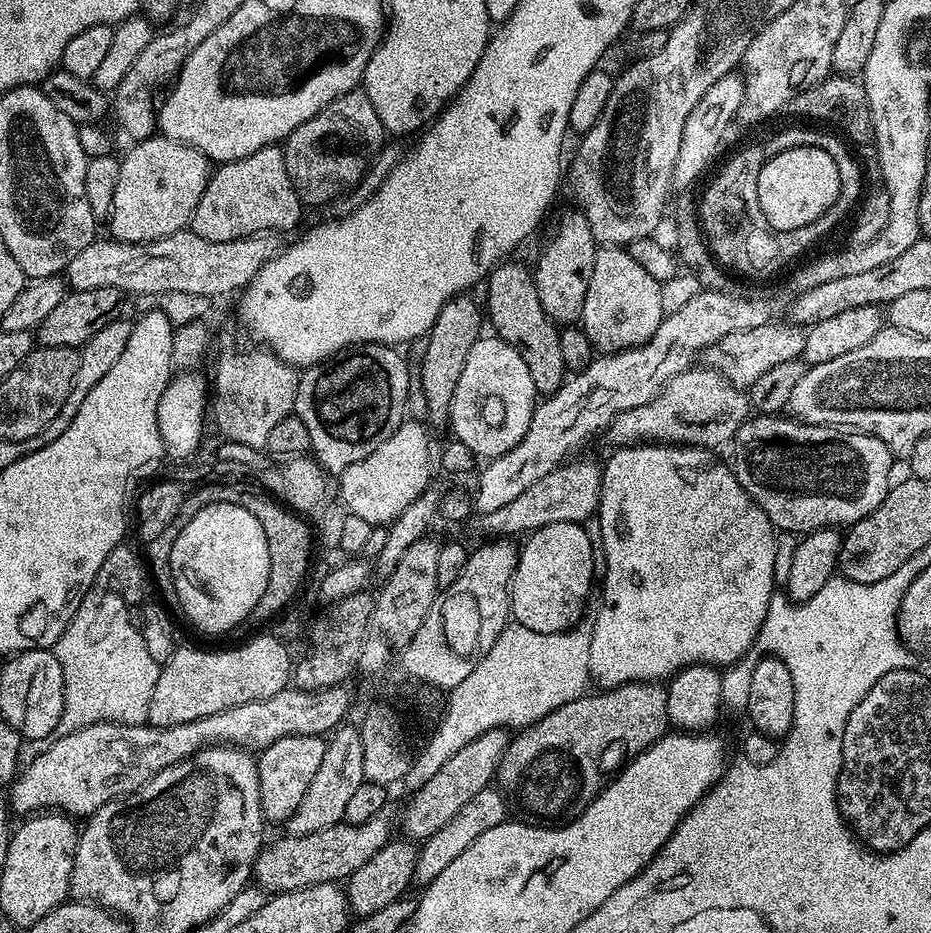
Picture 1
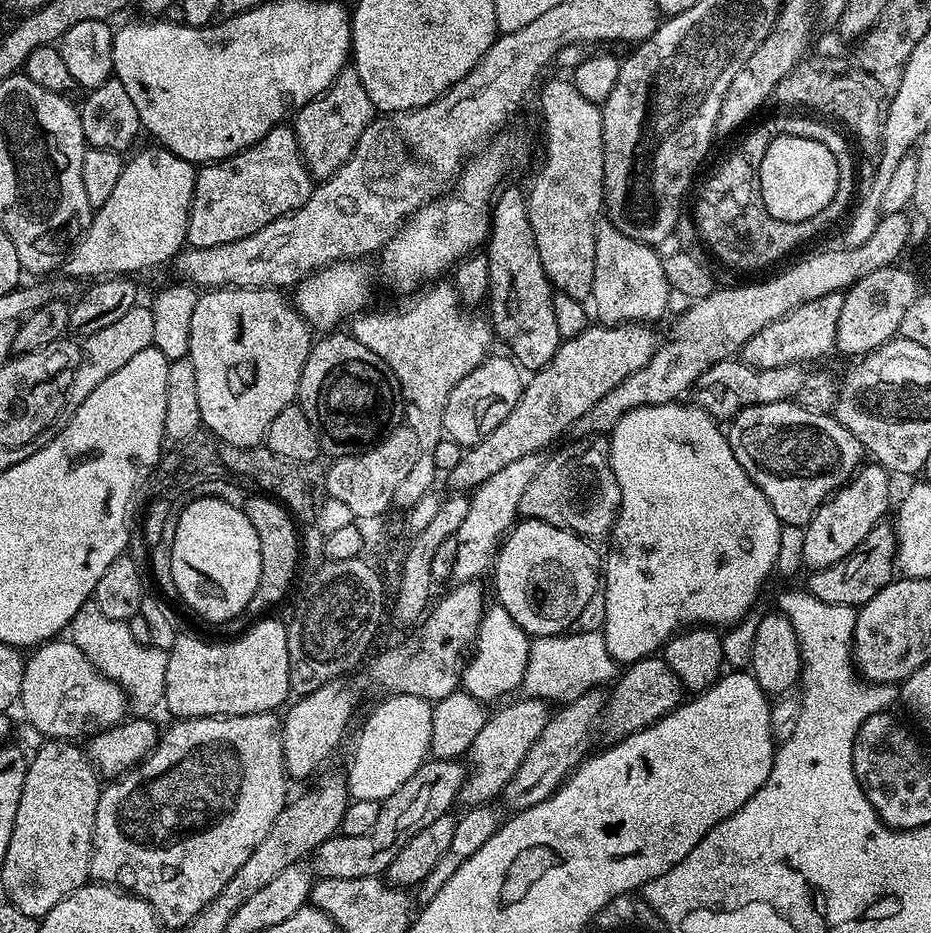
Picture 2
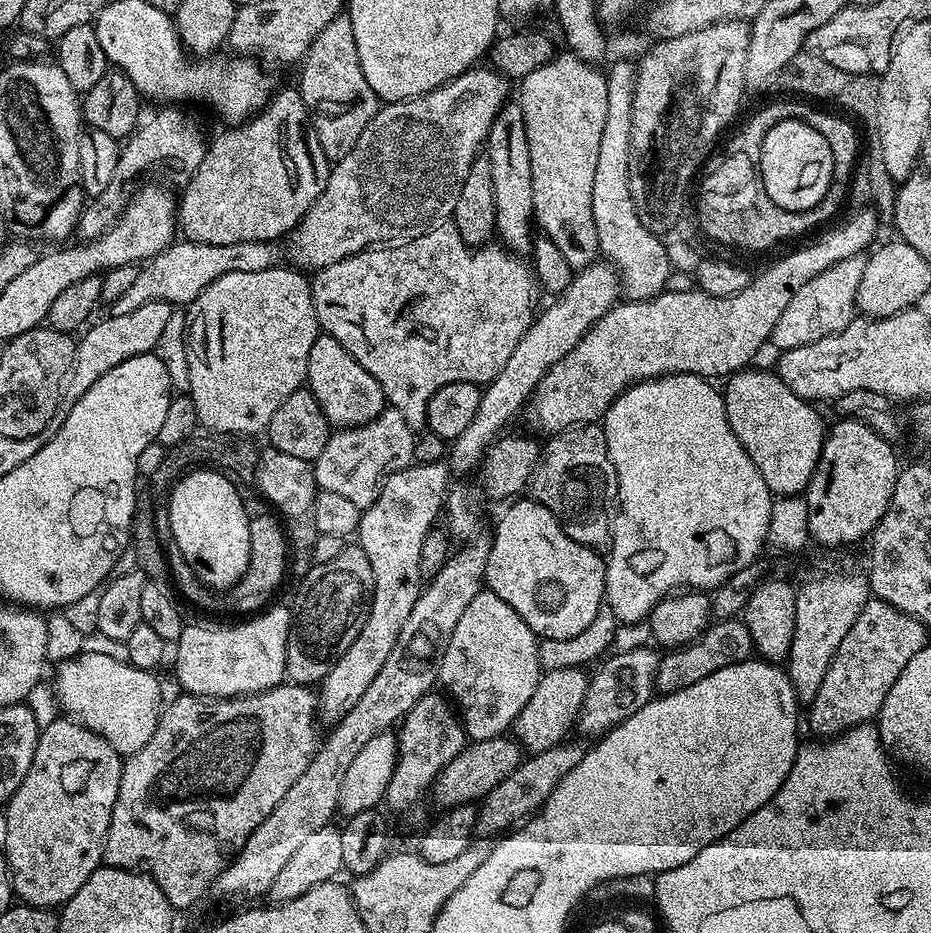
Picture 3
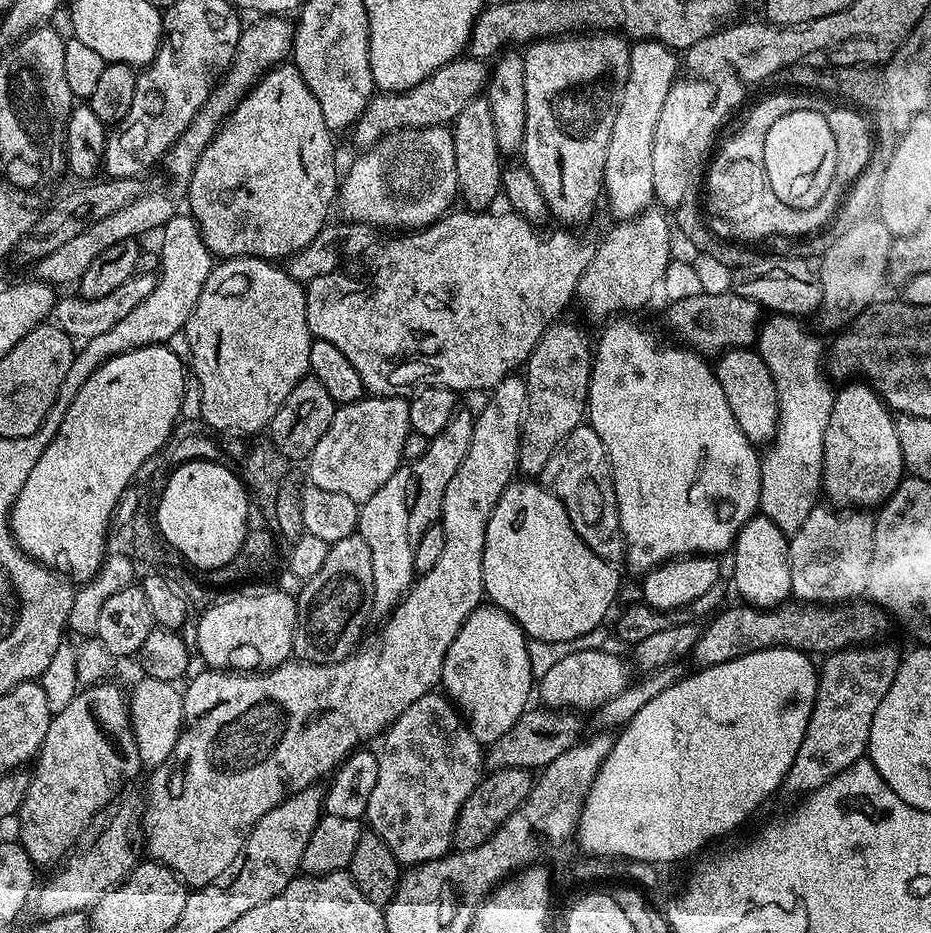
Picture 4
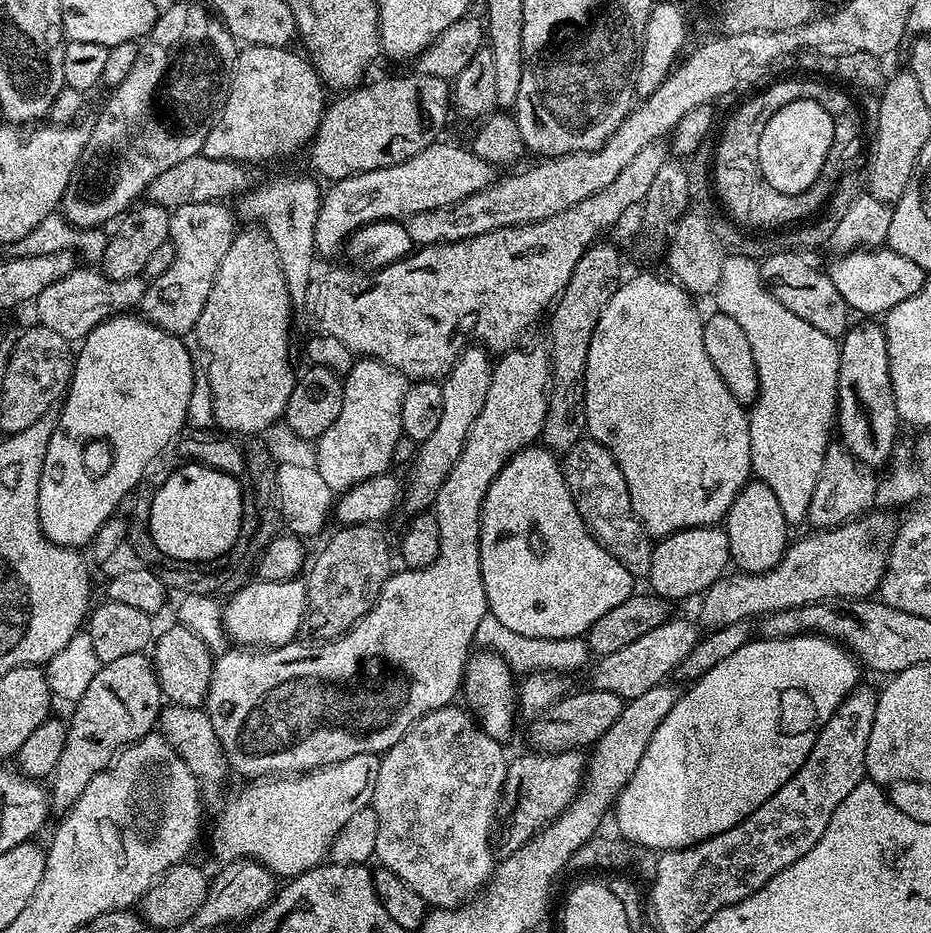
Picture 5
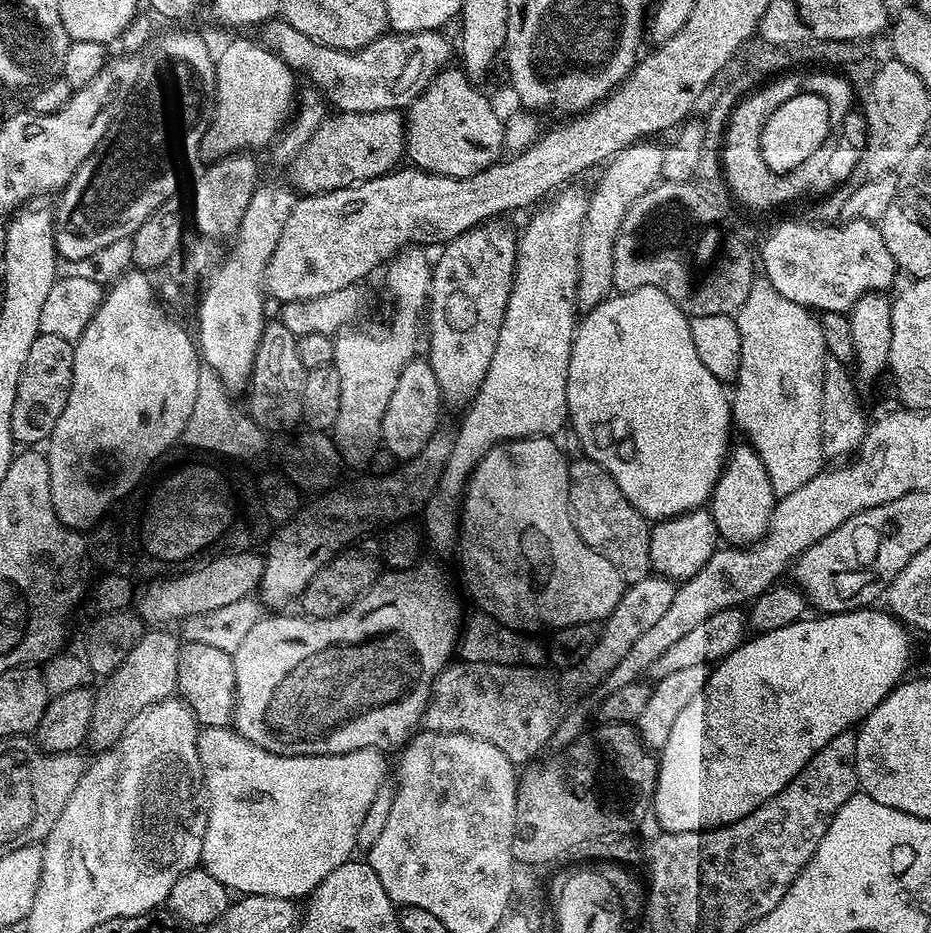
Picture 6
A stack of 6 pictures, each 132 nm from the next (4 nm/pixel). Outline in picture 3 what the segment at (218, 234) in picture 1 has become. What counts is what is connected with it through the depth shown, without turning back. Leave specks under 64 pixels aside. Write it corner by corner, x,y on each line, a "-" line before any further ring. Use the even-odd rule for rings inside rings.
295,87
284,88
281,92
279,90
273,91
272,99
255,116
250,116
235,126
225,128
228,129
221,136
211,137
206,154
202,158
202,166
198,166
198,170
194,170
194,178
190,178
188,183
183,185
184,197
181,195
178,200
178,228
183,239
202,242
210,246
230,246
234,242
262,242
263,240
276,242
279,241
279,236
287,237
292,229
300,223
300,219
306,214
306,210
310,210
310,206
314,206
314,202
318,202
318,198
328,181
330,171
330,162
326,158
326,154
322,154
318,134
314,134
308,111
302,102
299,91

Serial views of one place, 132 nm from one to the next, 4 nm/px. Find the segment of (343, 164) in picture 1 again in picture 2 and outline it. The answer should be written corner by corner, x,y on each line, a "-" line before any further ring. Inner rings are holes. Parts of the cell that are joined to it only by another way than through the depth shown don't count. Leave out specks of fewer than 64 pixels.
345,67
332,85
294,117
294,131
298,138
300,153
308,173
317,181
328,179
350,158
358,138
374,119
374,109
362,78
358,78
355,67

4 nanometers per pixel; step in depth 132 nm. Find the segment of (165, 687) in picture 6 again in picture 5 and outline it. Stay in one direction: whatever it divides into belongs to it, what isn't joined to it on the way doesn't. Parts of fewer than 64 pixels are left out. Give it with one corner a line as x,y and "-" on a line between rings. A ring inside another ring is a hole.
144,652
125,654
100,667
73,708
76,709
72,712
72,720
67,721
66,746
62,746
62,758
58,758
58,766
50,777
53,809
71,808
92,779
116,759
121,748
142,739
157,727
162,697
156,668

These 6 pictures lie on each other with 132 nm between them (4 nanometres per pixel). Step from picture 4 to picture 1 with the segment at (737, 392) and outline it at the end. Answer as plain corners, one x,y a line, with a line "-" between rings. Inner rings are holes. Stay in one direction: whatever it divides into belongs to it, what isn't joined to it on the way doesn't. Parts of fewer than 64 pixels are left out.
756,414
736,431
736,480
780,532
807,534
829,526
851,526
886,498
892,476
892,451
876,436
859,430
797,422
784,414

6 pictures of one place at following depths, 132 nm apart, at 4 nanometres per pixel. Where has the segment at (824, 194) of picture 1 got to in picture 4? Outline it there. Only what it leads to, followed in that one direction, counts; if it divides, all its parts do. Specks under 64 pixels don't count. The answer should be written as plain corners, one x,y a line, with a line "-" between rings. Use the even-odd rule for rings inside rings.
800,109
782,115
764,132
764,172
771,190
788,206
810,207
826,194
834,172
834,137
825,113

